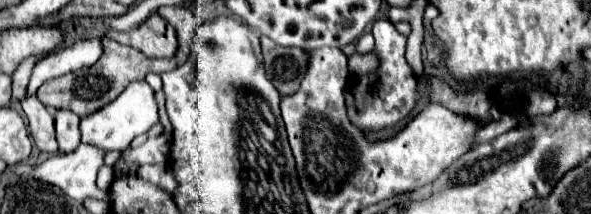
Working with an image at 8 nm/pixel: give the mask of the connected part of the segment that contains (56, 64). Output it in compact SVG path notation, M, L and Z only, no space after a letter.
M85 38L75 42L69 48L59 50L57 54L39 58L33 68L27 94L35 94L37 88L49 78L57 78L61 74L69 74L69 72L93 66L101 58L101 50L103 50L101 38Z

